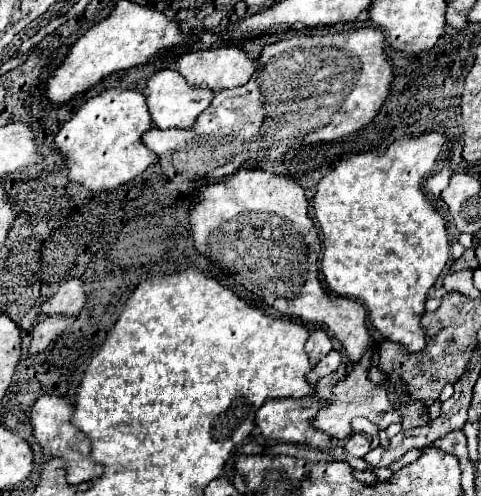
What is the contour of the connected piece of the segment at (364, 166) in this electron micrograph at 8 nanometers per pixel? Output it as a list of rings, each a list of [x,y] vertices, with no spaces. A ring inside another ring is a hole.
[[[424,132],[420,136],[400,136],[386,152],[358,152],[340,160],[332,172],[320,178],[314,194],[314,216],[322,232],[322,274],[330,292],[366,304],[374,328],[388,340],[400,342],[408,352],[418,352],[426,346],[420,318],[428,290],[434,286],[442,268],[448,262],[448,236],[442,216],[430,204],[424,192],[424,180],[434,170],[442,150],[444,136],[440,132]]]

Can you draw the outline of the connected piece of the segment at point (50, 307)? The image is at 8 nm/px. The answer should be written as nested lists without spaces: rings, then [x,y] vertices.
[[[74,278],[62,284],[58,292],[40,306],[40,312],[46,316],[76,316],[82,310],[84,300],[86,296],[82,290],[82,280]]]

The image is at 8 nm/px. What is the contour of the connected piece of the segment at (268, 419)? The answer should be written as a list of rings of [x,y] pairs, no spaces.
[[[302,398],[302,400],[266,400],[258,412],[256,412],[256,426],[260,428],[260,434],[264,438],[270,438],[276,442],[300,444],[310,446],[310,448],[318,448],[318,450],[326,450],[330,446],[330,436],[326,436],[324,432],[316,430],[310,426],[310,420],[316,416],[316,412],[326,406],[326,400],[320,402],[310,402],[310,398]]]

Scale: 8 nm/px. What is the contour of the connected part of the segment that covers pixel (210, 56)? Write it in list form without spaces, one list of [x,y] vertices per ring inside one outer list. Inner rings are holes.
[[[234,44],[218,46],[218,48],[206,48],[196,52],[186,52],[178,58],[176,70],[184,76],[188,86],[200,86],[200,88],[212,88],[214,92],[226,90],[226,88],[238,88],[244,86],[252,72],[256,70],[256,62],[246,56],[246,52]]]

